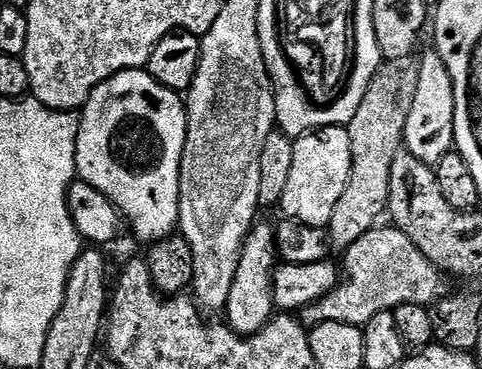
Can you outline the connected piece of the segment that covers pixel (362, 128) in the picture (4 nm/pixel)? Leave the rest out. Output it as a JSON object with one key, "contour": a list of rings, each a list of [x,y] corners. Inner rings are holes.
{"contour":[[[411,58],[381,62],[378,73],[370,81],[370,89],[366,89],[366,97],[362,97],[362,105],[358,105],[358,113],[354,113],[347,125],[352,172],[346,193],[342,193],[326,228],[333,252],[347,251],[358,237],[377,226],[381,222],[380,214],[383,216],[388,210],[390,169],[394,157],[402,149],[406,117],[410,105],[414,105],[414,89],[418,89],[418,66]]]}

